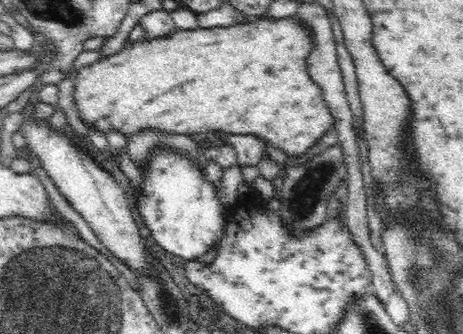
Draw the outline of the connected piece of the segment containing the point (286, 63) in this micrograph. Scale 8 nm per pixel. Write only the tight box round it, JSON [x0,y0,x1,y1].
[74,17,334,157]

